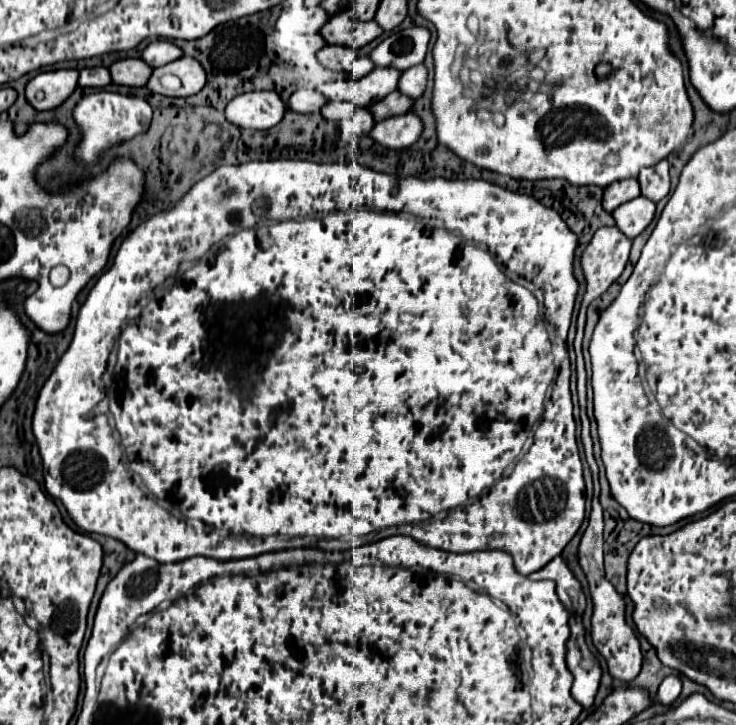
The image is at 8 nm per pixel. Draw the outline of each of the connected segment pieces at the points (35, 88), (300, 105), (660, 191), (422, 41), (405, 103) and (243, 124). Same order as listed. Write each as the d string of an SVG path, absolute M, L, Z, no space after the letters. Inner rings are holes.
M57 69L35 75L25 89L27 101L37 111L47 111L59 107L77 87L79 71L75 69ZM37 93L43 93L43 99L37 99Z
M299 89L287 101L289 109L297 113L319 113L325 103L327 103L327 97L323 97L323 93L313 89Z
M659 161L659 165L641 169L639 173L641 183L641 195L645 195L651 201L661 201L669 189L671 189L671 177L669 177L669 163Z
M409 27L383 39L371 53L371 61L377 67L409 69L421 65L427 55L431 33L425 27Z
M393 91L387 97L383 97L381 101L377 101L375 105L371 105L371 113L373 113L375 121L383 121L391 115L403 115L403 113L411 111L413 103L415 103L415 99L411 99L399 91Z
M251 91L229 101L227 121L241 129L271 129L285 115L285 103L275 91Z

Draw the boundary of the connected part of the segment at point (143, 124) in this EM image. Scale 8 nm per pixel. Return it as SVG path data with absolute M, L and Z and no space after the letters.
M105 90L85 95L73 111L75 121L83 131L83 141L77 149L77 157L83 163L95 163L105 147L127 141L127 139L143 133L151 123L151 113L153 113L151 105L141 97L127 97L127 95Z

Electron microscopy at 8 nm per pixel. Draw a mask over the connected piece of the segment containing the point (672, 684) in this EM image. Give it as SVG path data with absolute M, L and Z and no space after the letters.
M669 675L663 679L659 691L657 691L657 699L663 703L663 705L671 705L681 693L681 679L677 675Z

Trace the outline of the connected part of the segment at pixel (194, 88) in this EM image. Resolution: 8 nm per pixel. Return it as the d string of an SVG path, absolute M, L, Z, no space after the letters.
M183 55L181 59L169 65L153 69L147 89L159 95L167 95L167 97L189 97L189 95L199 93L205 81L207 81L205 69L199 65L199 61Z

